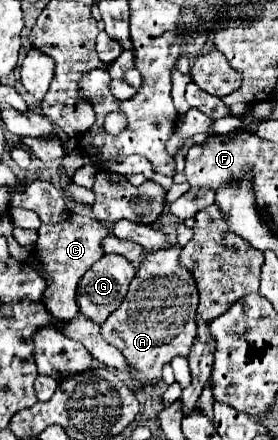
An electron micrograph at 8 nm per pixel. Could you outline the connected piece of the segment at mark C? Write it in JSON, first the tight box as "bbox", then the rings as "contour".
{"bbox":[35,215,109,319],"contour":[[[71,215],[71,219],[57,223],[57,225],[41,225],[39,227],[39,239],[35,245],[35,257],[47,265],[47,289],[43,295],[47,311],[55,319],[71,319],[79,311],[75,303],[75,293],[79,279],[85,275],[87,269],[91,269],[93,263],[97,263],[103,257],[101,241],[107,237],[109,231],[103,223],[83,217],[83,215]]]}

